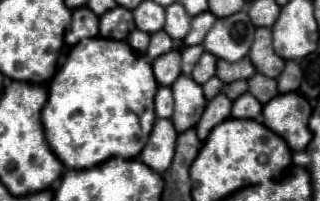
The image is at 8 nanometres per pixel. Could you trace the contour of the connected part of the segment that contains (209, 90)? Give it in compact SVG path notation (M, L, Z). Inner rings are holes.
M212 77L212 79L208 79L208 81L202 85L206 99L208 99L208 101L210 101L210 99L214 99L214 95L218 95L218 93L220 93L222 85L224 85L224 83L222 83L218 77Z

